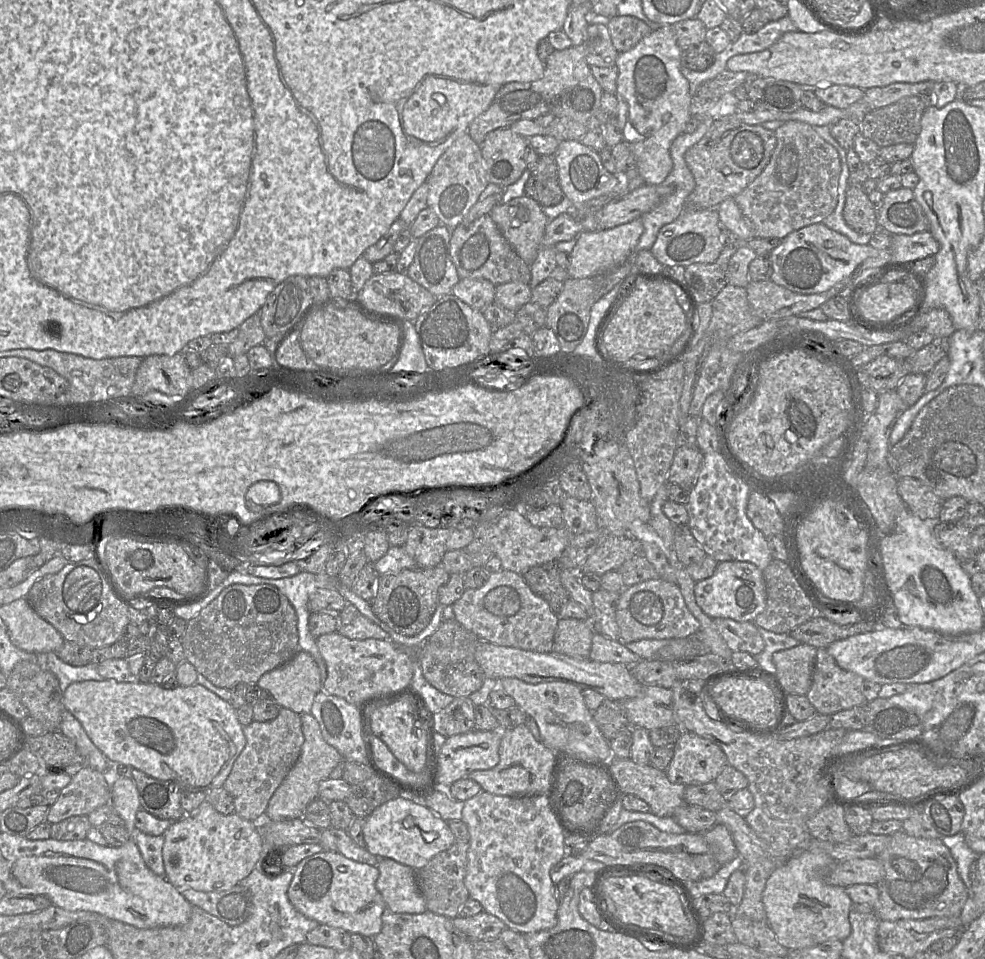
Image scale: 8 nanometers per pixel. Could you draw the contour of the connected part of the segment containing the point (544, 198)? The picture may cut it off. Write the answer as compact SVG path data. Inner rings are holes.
M555 155L539 156L536 166L530 172L530 177L525 184L526 196L542 207L558 205L564 199Z

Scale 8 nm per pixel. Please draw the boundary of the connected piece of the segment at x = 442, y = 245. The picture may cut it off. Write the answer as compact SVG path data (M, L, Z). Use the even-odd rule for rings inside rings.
M443 224L416 239L414 258L406 273L436 297L451 293L452 288L460 280L450 255L450 239L451 229Z

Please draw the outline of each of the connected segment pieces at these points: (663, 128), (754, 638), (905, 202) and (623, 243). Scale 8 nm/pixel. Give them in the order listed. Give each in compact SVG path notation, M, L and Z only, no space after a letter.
M663 25L652 30L631 50L619 53L616 97L618 100L618 122L622 141L634 154L636 168L648 185L659 185L673 169L670 147L675 138L684 133L691 119L691 95L688 80L681 72L682 49L676 41L675 25Z
M713 618L713 621L733 652L743 651L755 656L763 651L765 643L754 621L738 622L730 618Z
M901 187L885 193L878 226L890 235L912 235L929 231L929 220L913 189Z
M635 219L610 229L594 232L582 231L570 254L570 264L566 269L569 278L587 278L619 267L634 253L643 232L641 219Z

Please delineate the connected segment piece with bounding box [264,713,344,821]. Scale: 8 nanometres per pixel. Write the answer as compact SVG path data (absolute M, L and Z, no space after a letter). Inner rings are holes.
M311 713L301 714L300 718L304 735L301 754L269 800L265 820L284 821L303 818L308 804L318 798L320 782L328 779L332 770L344 761L341 754L324 740L320 726Z

